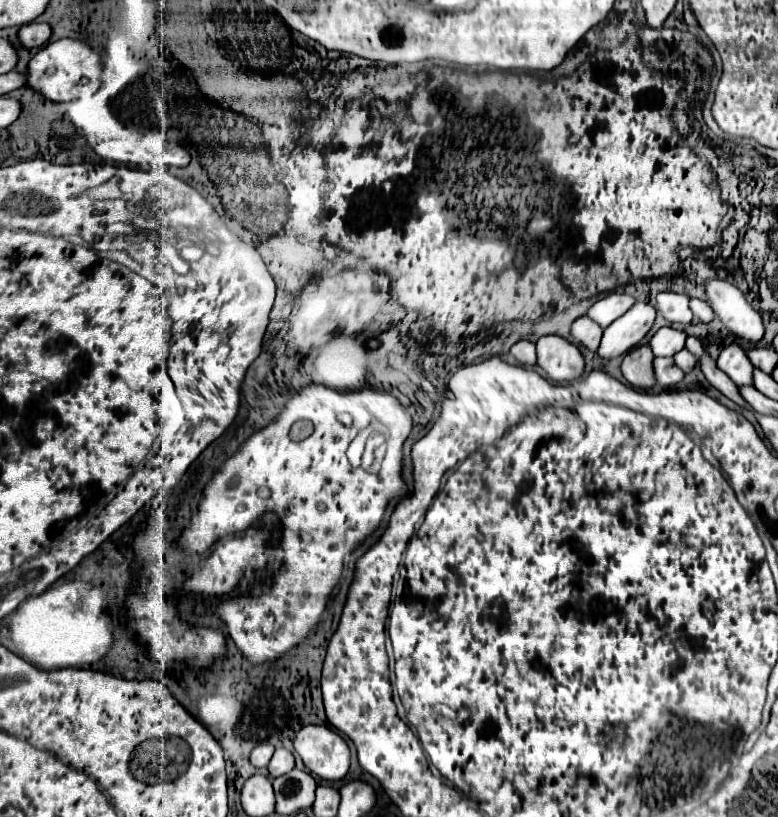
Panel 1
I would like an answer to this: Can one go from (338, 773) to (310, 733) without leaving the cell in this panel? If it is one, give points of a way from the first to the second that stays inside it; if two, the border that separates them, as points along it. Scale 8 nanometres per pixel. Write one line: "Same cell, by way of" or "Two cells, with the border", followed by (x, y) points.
Same cell, by way of (337, 773)

